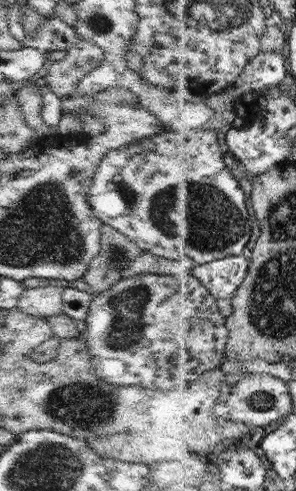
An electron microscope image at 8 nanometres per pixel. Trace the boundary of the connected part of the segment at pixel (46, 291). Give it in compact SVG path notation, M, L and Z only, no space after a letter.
M59 285L25 288L19 298L17 307L26 314L43 318L62 313L64 288Z

